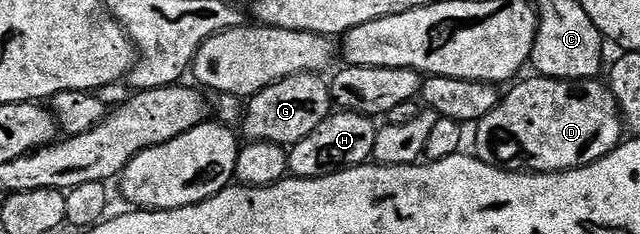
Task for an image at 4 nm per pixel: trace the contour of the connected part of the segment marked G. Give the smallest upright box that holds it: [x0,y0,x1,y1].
[242,73,334,148]

